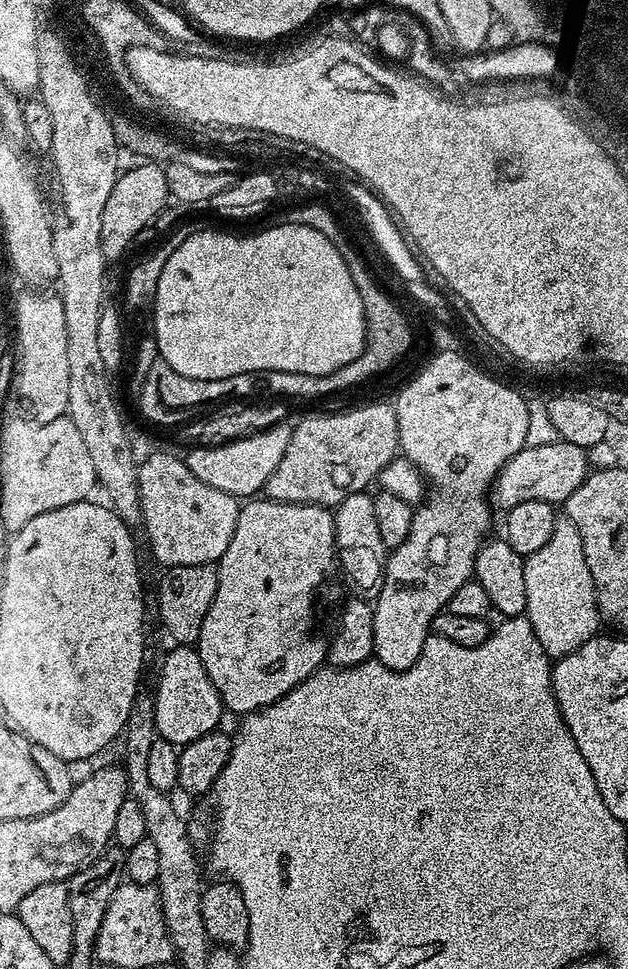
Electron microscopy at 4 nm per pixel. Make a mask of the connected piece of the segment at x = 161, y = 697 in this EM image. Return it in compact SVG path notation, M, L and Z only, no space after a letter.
M172 646L159 661L160 674L156 678L156 705L153 706L156 734L159 739L177 746L183 746L202 738L202 734L210 734L221 727L220 715L225 715L224 703L220 701L218 690L214 690L214 682L210 682L210 674L206 674L206 666L202 666L202 658L195 647Z

